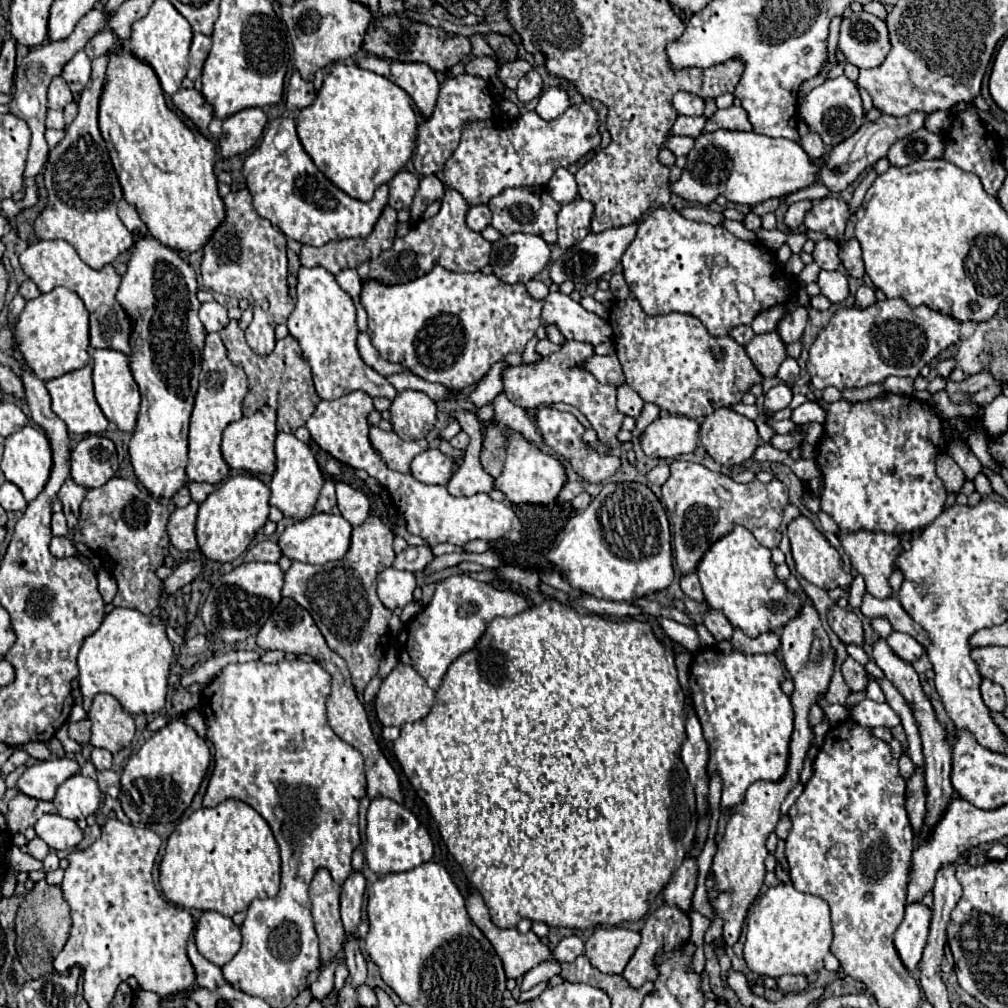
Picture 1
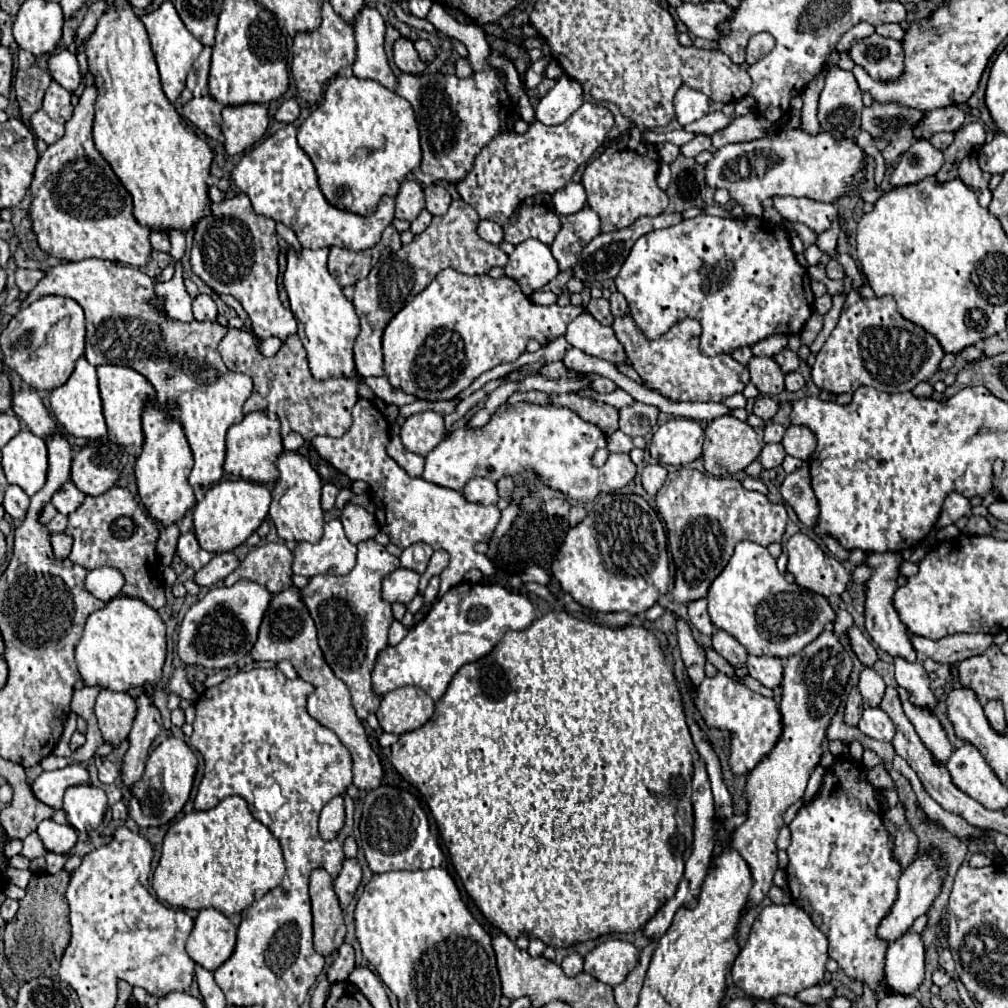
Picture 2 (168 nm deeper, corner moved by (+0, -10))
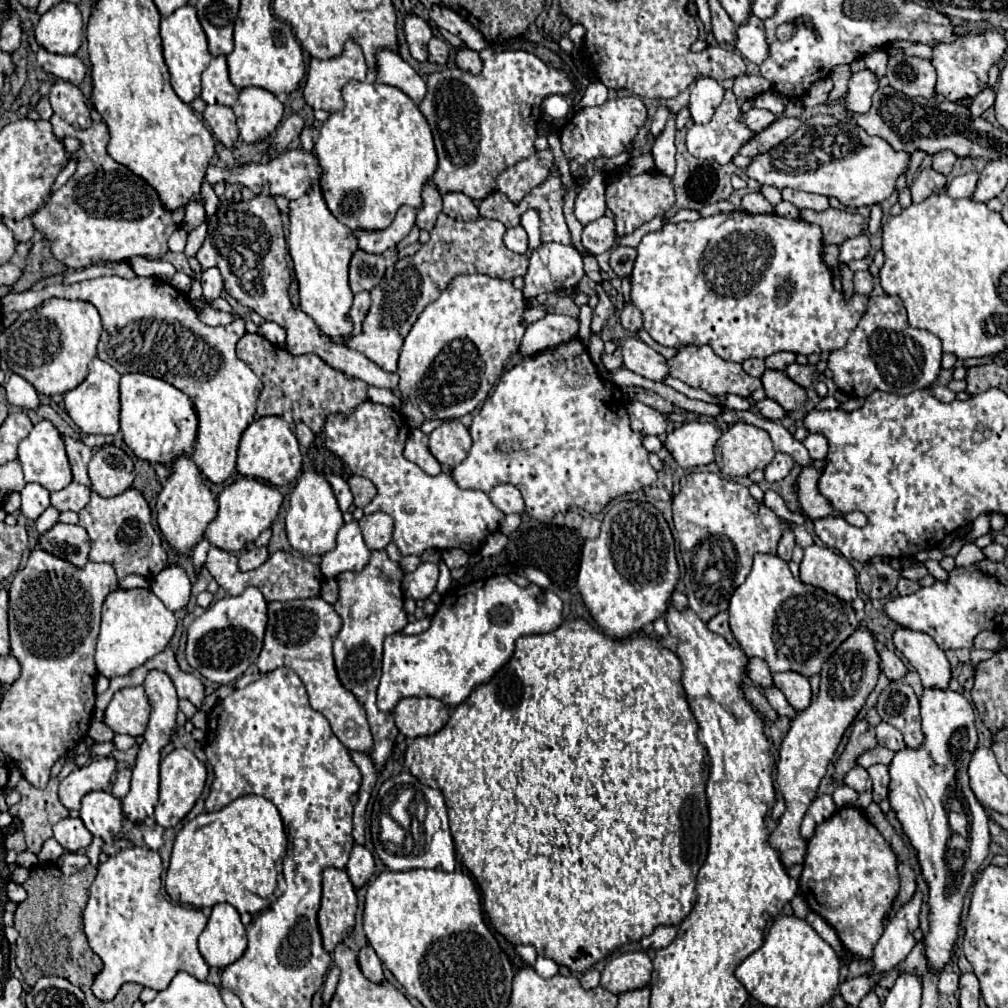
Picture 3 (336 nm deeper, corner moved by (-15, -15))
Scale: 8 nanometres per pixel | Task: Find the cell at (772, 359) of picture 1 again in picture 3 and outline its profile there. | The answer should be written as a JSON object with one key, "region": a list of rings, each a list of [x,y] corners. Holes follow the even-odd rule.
{"region":[[[765,370],[761,380],[763,380],[763,388],[767,392],[767,398],[781,404],[785,408],[785,412],[799,410],[803,406],[803,402],[807,398],[805,390],[799,388],[799,384],[795,384],[785,372]]]}

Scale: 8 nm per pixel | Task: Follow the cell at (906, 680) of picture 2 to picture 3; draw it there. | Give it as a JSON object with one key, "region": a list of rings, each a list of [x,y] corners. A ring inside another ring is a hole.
{"region":[[[925,688],[919,704],[925,742],[919,750],[903,748],[895,752],[895,758],[889,766],[889,802],[891,808],[897,812],[903,832],[915,846],[923,876],[929,882],[931,932],[923,938],[923,942],[931,968],[941,970],[953,956],[951,948],[957,940],[963,898],[973,884],[973,872],[979,870],[981,862],[987,856],[991,840],[987,830],[989,818],[983,812],[983,806],[977,802],[975,794],[971,792],[967,776],[971,754],[977,748],[977,730],[973,724],[975,714],[969,700],[965,700],[957,692]],[[953,800],[961,800],[963,804],[963,814],[967,816],[965,836],[959,836],[949,826],[949,812]]]}

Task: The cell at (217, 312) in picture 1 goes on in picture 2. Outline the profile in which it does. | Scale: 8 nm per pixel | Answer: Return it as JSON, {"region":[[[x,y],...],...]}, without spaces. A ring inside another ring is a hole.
{"region":[[[200,293],[198,297],[192,299],[192,307],[194,307],[194,317],[198,321],[216,321],[216,303],[212,301],[210,295],[206,293]]]}

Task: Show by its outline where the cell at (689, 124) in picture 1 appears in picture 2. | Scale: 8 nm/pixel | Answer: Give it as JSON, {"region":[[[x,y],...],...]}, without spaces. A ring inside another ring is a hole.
{"region":[[[712,111],[706,117],[702,117],[702,119],[694,121],[694,123],[690,123],[690,125],[686,125],[684,129],[690,131],[690,133],[706,133],[706,135],[712,135],[716,131],[722,131],[730,121],[732,121],[732,117],[724,115],[724,111]]]}

